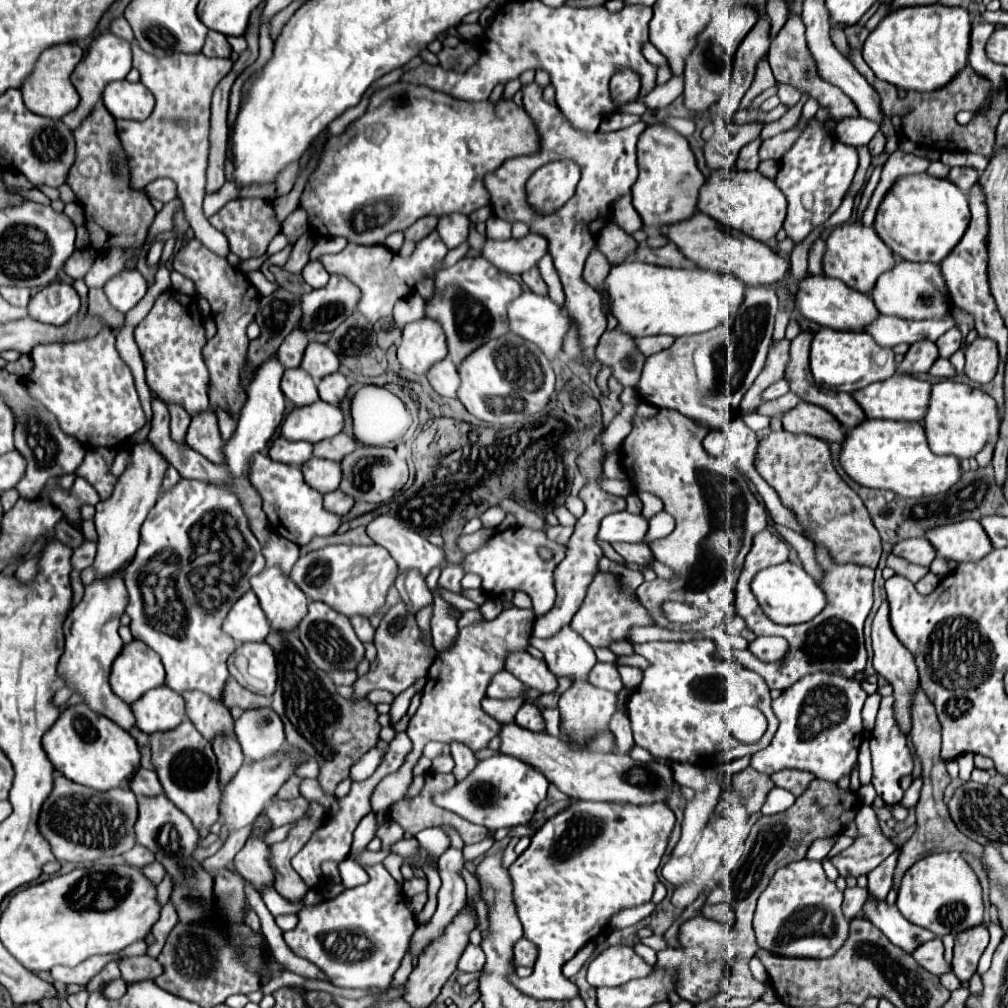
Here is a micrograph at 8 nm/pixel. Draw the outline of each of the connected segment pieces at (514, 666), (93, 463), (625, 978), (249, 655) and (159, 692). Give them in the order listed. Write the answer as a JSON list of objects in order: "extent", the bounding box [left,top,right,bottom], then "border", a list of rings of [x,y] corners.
[{"extent":[504,651,558,693],"border":[[[510,651],[504,665],[514,677],[518,677],[524,685],[534,687],[542,693],[550,693],[558,687],[556,677],[546,667],[544,659],[536,659],[526,651]]]},{"extent":[76,447,118,499],"border":[[[96,447],[86,453],[86,459],[76,469],[78,477],[84,477],[100,495],[100,499],[108,499],[118,483],[118,477],[110,473],[110,465],[114,461],[114,451],[108,447]]]},{"extent":[588,945,652,987],"border":[[[616,945],[604,949],[588,965],[588,983],[592,987],[618,987],[632,979],[650,975],[652,967],[634,953],[632,947]]]},{"extent":[228,643,276,697],"border":[[[244,643],[228,659],[230,675],[248,691],[272,697],[276,687],[276,657],[266,643]]]},{"extent":[132,687,186,733],"border":[[[158,687],[142,695],[134,705],[132,711],[136,715],[136,725],[144,733],[158,733],[170,731],[186,719],[184,699],[172,691],[170,687]]]}]

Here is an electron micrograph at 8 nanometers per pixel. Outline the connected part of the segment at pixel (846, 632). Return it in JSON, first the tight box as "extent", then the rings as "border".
{"extent":[732,543,875,691],"border":[[[816,543],[816,563],[824,571],[824,577],[818,581],[818,585],[822,587],[826,595],[824,611],[820,611],[808,623],[778,625],[764,615],[764,611],[760,609],[758,601],[754,599],[750,591],[750,581],[760,571],[760,569],[752,569],[752,553],[748,553],[744,559],[742,575],[738,577],[738,583],[736,583],[736,613],[744,617],[748,629],[752,629],[756,635],[780,635],[788,639],[788,653],[784,655],[784,659],[774,661],[774,663],[758,661],[750,651],[734,651],[732,657],[744,667],[748,667],[750,671],[764,677],[770,689],[784,691],[790,685],[794,685],[798,679],[802,679],[804,675],[818,673],[818,671],[828,671],[828,673],[838,671],[838,675],[842,677],[854,677],[856,673],[862,673],[866,667],[866,647],[864,647],[862,629],[874,602],[875,570],[862,567],[862,565],[854,565],[854,563],[846,563],[846,565],[836,563],[834,557],[828,555],[826,547],[818,543]]]}

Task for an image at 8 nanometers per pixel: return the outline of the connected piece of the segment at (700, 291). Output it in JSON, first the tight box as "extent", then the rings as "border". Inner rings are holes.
{"extent":[606,261,746,337],"border":[[[640,261],[634,263],[620,263],[610,269],[610,275],[606,277],[606,285],[612,297],[612,311],[618,319],[618,327],[634,337],[646,337],[646,335],[694,335],[704,333],[708,329],[714,329],[718,323],[724,323],[738,307],[742,307],[742,299],[746,295],[746,285],[738,281],[732,275],[720,275],[708,269],[674,269],[674,267],[658,267],[658,265],[646,265]]]}

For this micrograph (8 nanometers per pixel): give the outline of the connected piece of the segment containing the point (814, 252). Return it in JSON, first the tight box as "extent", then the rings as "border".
{"extent":[808,239,826,275],"border":[[[824,239],[814,241],[814,245],[812,245],[812,249],[810,249],[810,255],[808,255],[808,273],[810,273],[810,275],[824,275],[824,273],[822,273],[824,253],[826,253],[826,243],[824,243]]]}

